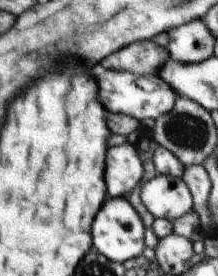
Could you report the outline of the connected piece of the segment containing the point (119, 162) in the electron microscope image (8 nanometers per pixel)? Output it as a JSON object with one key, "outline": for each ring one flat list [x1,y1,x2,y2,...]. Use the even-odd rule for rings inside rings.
{"outline":[[123,143,105,154,103,180,110,197,124,197,142,177,142,164,134,145]]}

